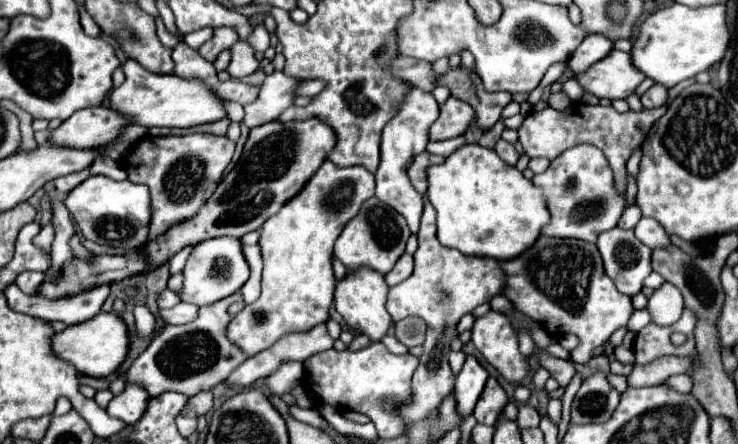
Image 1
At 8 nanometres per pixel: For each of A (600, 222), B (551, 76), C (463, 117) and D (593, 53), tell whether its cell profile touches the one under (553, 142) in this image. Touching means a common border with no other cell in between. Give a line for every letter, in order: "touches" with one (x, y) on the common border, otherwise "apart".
A: touches (603, 155)
B: apart
C: apart
D: apart

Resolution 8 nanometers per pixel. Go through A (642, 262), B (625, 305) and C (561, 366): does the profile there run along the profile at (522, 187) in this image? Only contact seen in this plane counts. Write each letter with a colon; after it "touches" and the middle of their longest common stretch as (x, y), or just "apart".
A: apart
B: touches (522, 251)
C: apart

